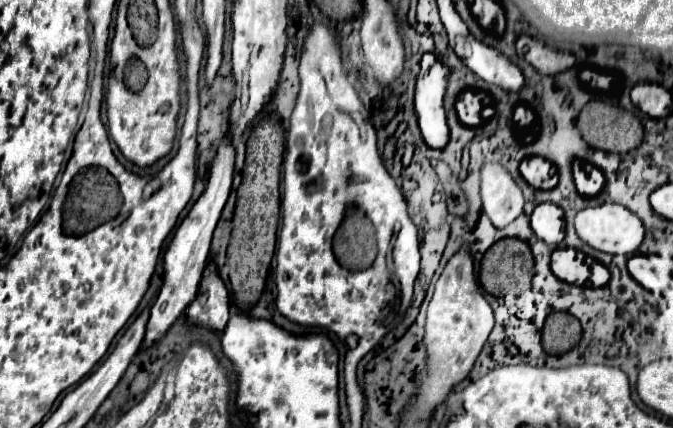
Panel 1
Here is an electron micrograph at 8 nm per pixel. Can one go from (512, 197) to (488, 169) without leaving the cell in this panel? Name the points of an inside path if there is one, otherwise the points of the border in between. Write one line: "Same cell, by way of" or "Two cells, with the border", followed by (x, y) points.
Same cell, by way of (504, 181)

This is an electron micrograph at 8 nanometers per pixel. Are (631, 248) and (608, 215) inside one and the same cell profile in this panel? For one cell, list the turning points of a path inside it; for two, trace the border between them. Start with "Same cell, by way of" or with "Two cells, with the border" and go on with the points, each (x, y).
Same cell, by way of (619, 232)

